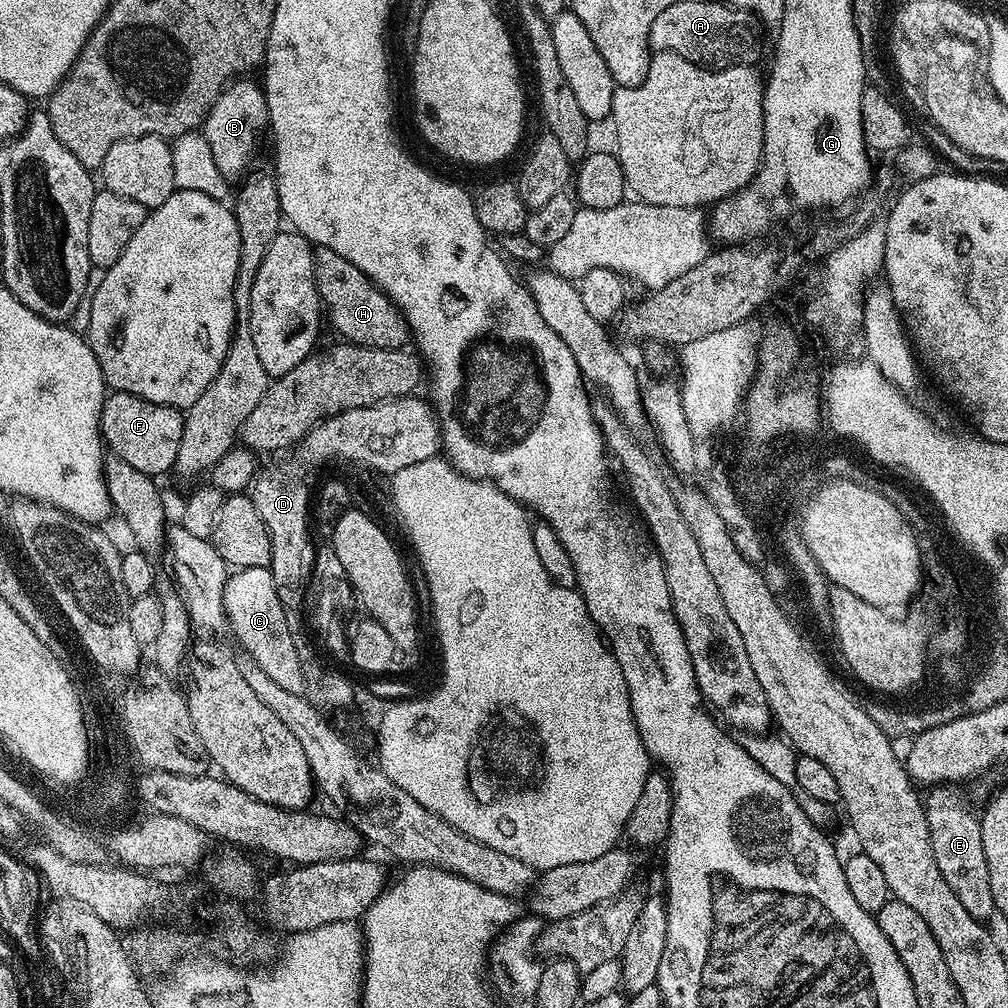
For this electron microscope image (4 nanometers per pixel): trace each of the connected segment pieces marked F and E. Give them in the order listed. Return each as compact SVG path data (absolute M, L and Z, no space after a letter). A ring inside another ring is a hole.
M109 391L100 411L100 435L111 455L122 458L122 462L134 466L134 470L142 470L142 474L160 478L163 472L171 473L174 469L183 422L181 409L155 404L129 392Z
M936 786L929 796L923 797L922 803L926 822L931 826L930 838L934 850L934 862L938 862L938 870L942 870L942 878L946 878L946 886L954 890L958 902L966 906L966 910L974 919L988 922L996 912L994 894L990 894L990 870L986 870L986 850L982 850L982 830L980 817L970 805L964 801L961 789L956 786Z

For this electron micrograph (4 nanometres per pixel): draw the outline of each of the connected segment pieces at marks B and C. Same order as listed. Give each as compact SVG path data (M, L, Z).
M237 78L220 93L214 106L208 112L202 125L202 135L210 146L210 154L214 154L214 162L218 162L218 170L229 182L236 182L249 171L252 159L260 148L260 135L269 131L268 107L264 97L264 89L252 78Z
M241 568L229 575L228 585L224 588L224 607L230 613L230 632L232 628L237 642L248 651L245 653L250 659L258 662L258 666L278 682L278 686L300 692L305 687L302 659L296 649L296 640L288 629L290 621L276 593L272 569Z

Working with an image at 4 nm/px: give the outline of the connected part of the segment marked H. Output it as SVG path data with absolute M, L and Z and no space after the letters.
M323 246L315 249L316 254L316 289L320 295L321 305L326 309L326 320L332 323L340 338L343 338L349 344L361 344L367 348L404 348L410 340L410 329L404 321L404 315L399 308L389 300L385 292L354 262L346 262L342 254Z

